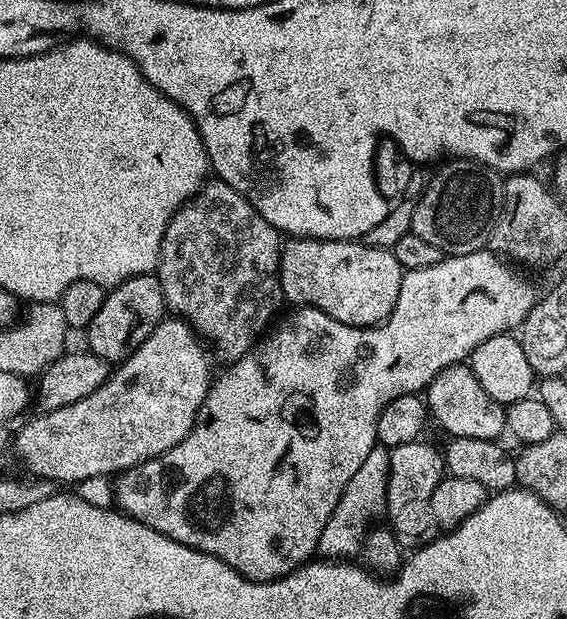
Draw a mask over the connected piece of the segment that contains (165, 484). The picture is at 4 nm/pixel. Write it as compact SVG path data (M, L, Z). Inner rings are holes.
M484 248L474 250L468 254L452 254L444 256L437 264L429 268L417 268L408 270L403 275L401 284L401 296L397 296L395 311L386 322L378 326L350 326L341 324L341 320L333 320L333 316L325 316L312 306L300 306L292 309L292 314L270 332L264 333L256 341L245 356L241 356L236 362L226 367L223 375L212 381L209 392L199 409L199 415L195 417L195 426L169 452L165 452L156 458L150 458L148 462L141 462L137 466L130 466L122 474L114 479L115 488L114 505L129 518L136 518L141 524L177 540L194 550L205 552L233 568L241 576L245 576L254 582L272 582L291 574L298 566L312 561L313 555L318 551L321 532L325 532L325 524L329 516L333 516L333 508L341 500L349 480L353 480L357 468L365 464L365 456L369 456L371 450L377 446L377 416L381 416L381 408L389 404L389 400L397 400L397 396L406 394L422 395L427 385L437 375L450 366L458 366L466 363L471 354L489 336L515 332L522 327L523 322L529 316L529 312L535 307L537 293L535 286L526 278L510 261L504 260L500 255Z

